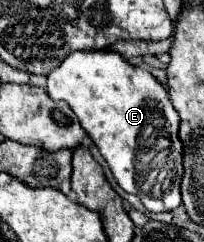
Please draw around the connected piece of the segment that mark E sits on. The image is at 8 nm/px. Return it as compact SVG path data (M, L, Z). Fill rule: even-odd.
M75 51L47 75L47 95L63 99L77 115L83 129L99 147L113 177L127 191L141 199L147 211L173 211L181 207L183 143L177 137L181 117L173 109L169 93L149 71L133 67L117 51Z

